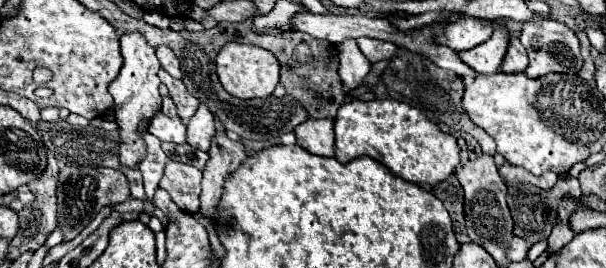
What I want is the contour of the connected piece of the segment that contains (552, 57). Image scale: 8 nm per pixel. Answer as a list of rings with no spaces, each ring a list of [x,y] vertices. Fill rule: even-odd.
[[[542,20],[542,22],[526,22],[520,32],[520,42],[528,52],[530,66],[526,70],[528,78],[542,78],[550,72],[558,74],[578,74],[582,68],[580,56],[580,42],[576,34],[562,22],[556,20]]]

